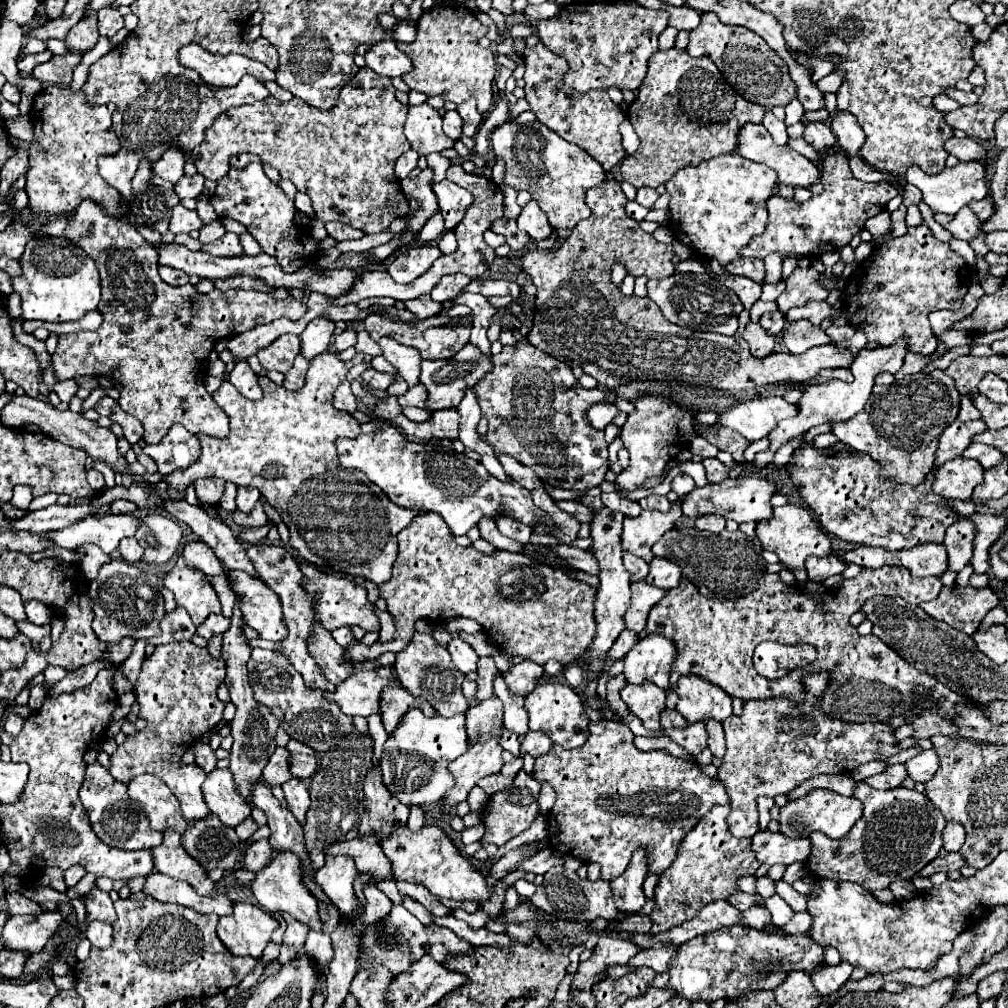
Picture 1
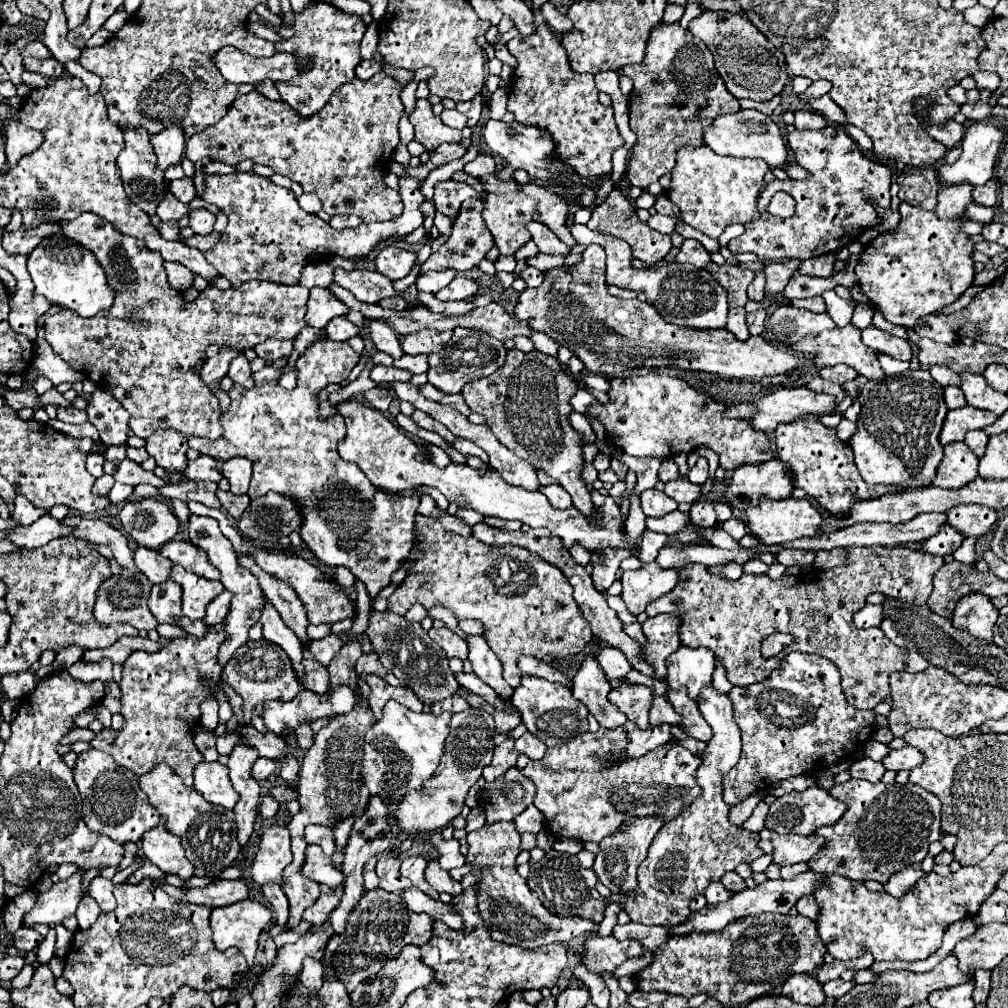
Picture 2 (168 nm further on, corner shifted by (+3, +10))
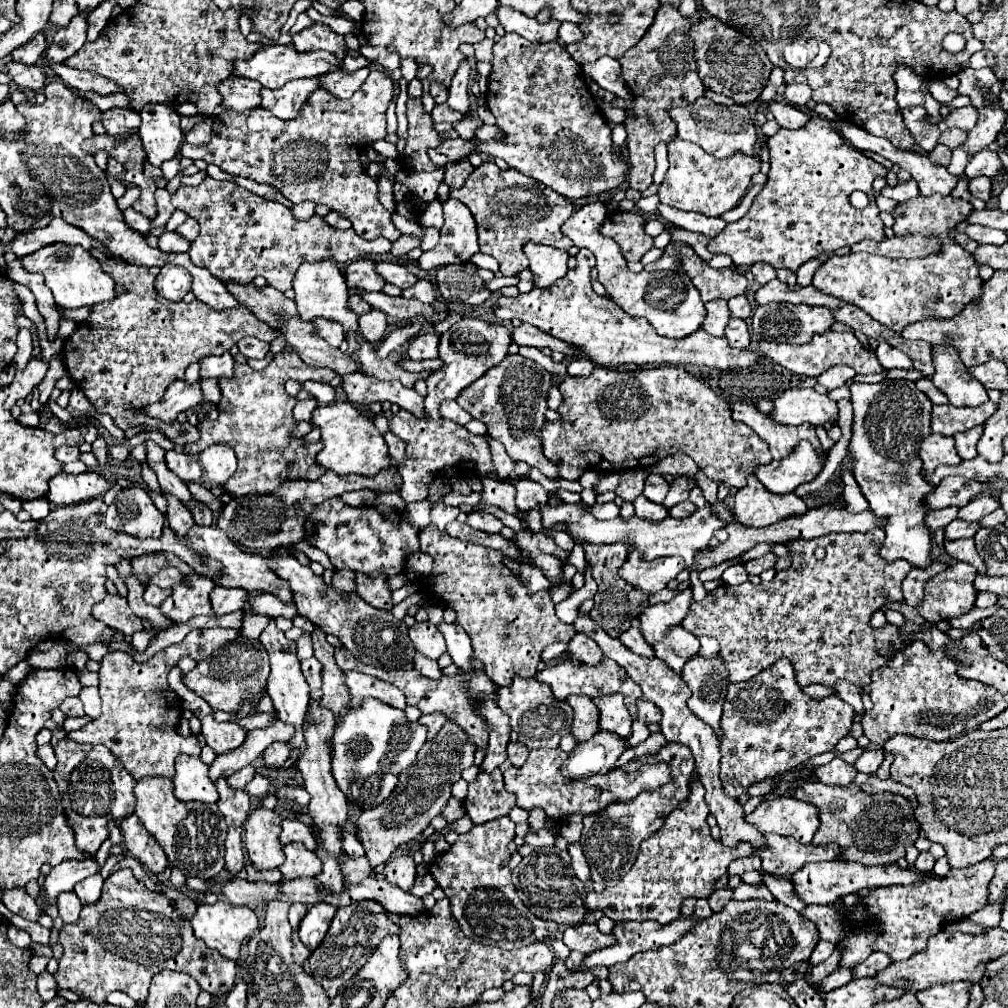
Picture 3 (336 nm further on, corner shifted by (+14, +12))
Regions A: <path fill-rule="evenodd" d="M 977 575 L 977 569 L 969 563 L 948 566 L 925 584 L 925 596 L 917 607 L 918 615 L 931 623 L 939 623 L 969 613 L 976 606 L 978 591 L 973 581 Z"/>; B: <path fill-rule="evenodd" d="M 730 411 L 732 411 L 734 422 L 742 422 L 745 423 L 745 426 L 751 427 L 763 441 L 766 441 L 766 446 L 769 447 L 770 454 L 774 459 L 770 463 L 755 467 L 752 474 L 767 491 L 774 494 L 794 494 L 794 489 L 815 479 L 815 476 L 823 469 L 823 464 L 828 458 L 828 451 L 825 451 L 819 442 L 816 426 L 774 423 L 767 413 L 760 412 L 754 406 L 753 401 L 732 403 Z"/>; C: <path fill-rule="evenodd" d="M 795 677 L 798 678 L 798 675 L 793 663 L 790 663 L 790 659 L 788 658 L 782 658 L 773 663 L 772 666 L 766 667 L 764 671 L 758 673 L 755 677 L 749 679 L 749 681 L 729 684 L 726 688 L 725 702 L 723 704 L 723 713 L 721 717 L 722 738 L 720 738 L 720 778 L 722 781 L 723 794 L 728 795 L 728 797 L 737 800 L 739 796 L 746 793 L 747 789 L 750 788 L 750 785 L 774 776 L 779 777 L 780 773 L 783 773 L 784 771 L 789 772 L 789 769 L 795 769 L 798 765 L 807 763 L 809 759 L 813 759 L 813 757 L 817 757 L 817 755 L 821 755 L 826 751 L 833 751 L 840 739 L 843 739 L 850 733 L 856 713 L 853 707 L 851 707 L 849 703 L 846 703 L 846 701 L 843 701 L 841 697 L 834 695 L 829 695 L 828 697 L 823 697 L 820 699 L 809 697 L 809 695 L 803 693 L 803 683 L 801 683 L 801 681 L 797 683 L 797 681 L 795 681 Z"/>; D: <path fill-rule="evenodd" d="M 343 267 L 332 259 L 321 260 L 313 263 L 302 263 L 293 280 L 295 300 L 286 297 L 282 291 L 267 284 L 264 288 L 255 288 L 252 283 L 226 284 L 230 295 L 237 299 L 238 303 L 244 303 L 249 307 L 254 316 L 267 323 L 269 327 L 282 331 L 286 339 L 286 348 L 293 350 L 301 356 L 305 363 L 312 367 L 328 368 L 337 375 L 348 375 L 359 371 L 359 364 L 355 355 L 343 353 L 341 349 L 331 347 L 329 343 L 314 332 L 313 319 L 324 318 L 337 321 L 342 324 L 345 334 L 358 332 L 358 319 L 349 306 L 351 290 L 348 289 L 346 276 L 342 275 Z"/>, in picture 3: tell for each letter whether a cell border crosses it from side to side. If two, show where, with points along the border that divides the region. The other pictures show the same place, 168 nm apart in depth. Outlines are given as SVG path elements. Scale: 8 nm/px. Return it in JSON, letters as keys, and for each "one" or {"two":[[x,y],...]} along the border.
{"A":"one","B":{"two":[[774,458],[787,456],[803,439],[812,446],[814,451],[824,461]]},"C":"one","D":{"two":[[295,300],[297,313],[303,320],[311,322]]}}

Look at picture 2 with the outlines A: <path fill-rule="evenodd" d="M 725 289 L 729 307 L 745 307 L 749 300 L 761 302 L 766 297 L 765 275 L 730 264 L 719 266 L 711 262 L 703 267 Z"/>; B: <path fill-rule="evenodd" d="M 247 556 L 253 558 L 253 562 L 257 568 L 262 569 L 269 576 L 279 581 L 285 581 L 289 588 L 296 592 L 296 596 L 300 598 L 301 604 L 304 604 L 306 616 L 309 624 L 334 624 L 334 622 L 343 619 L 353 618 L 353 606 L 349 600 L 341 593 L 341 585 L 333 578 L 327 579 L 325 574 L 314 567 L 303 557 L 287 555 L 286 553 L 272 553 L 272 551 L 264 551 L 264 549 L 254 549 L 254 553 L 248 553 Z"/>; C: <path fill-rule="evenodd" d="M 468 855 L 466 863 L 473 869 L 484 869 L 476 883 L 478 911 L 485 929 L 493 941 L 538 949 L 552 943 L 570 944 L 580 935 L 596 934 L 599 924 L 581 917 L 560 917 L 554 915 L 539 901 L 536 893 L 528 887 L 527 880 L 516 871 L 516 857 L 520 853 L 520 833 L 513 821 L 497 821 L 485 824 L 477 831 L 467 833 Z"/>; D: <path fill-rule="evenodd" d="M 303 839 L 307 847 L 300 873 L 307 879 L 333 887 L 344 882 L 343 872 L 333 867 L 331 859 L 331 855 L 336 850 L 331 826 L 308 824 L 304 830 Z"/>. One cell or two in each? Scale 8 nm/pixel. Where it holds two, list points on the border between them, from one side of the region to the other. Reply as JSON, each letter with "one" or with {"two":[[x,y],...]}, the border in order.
{"A":{"two":[[755,274],[751,283],[746,288],[746,295],[749,299]]},"B":"one","C":"one","D":{"two":[[307,844],[315,843],[330,856]]}}

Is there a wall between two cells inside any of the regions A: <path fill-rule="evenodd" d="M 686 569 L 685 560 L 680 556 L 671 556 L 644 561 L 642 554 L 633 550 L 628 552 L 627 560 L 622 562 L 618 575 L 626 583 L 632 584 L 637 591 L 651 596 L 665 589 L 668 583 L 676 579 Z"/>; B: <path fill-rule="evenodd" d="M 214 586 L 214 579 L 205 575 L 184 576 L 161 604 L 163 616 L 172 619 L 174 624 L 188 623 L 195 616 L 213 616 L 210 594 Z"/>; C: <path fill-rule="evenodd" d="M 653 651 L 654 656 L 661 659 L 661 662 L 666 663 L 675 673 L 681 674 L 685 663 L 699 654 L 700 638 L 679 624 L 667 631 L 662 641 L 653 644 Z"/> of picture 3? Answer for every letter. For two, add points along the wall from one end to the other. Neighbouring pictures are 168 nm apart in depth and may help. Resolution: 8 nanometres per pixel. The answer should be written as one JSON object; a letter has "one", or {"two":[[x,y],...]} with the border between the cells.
{"A":"one","B":"one","C":"one"}

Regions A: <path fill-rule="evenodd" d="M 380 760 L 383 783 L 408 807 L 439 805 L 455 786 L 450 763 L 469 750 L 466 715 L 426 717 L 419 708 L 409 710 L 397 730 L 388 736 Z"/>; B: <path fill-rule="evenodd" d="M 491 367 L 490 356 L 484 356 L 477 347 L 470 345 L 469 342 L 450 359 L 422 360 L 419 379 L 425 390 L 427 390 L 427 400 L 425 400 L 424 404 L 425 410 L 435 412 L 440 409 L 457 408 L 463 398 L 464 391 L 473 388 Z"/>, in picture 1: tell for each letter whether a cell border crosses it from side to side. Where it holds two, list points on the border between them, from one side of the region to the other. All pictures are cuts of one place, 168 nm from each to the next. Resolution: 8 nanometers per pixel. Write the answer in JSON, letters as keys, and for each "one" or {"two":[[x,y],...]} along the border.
{"A":"one","B":"one"}

